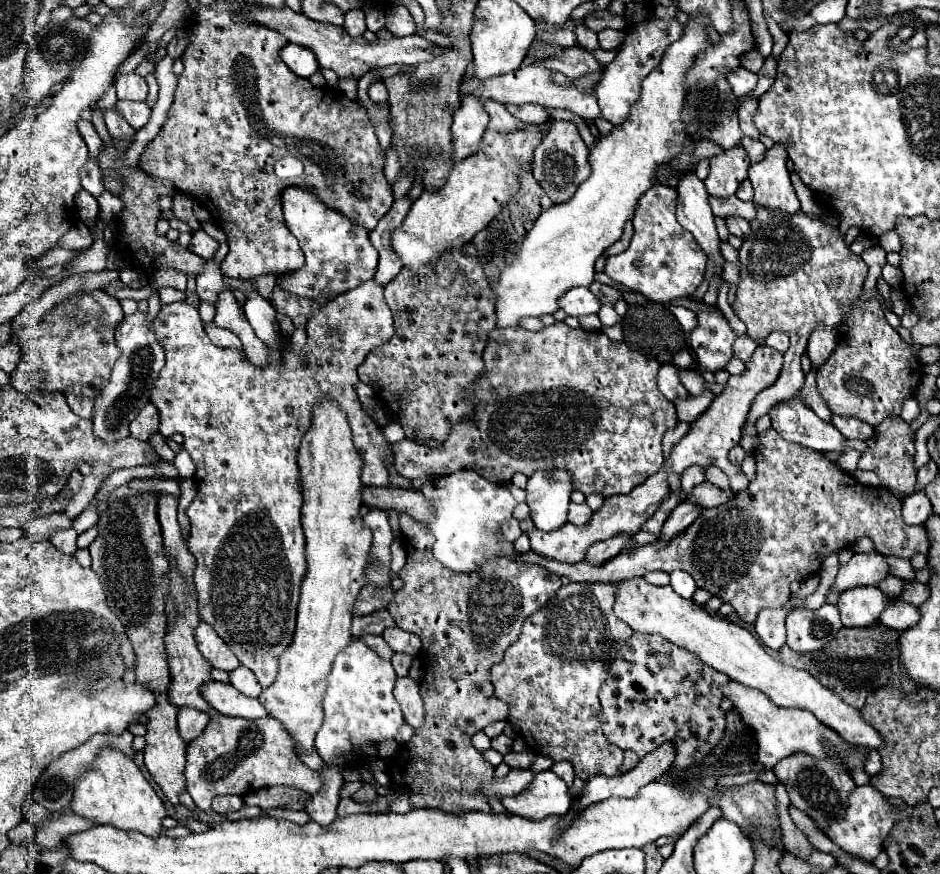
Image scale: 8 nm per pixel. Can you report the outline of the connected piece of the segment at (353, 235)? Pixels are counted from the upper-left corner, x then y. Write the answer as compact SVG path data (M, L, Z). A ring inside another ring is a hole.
M296 187L286 189L282 197L282 205L284 205L286 225L292 231L292 235L298 239L300 249L306 255L304 267L288 275L282 275L278 279L278 285L284 291L310 299L318 297L320 293L340 295L374 277L378 267L378 251L370 243L366 229L352 225L346 217L332 211L314 193L304 189L296 189Z

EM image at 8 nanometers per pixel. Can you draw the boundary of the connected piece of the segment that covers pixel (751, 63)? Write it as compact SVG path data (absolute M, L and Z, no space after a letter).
M752 49L750 53L744 53L744 55L740 57L740 63L742 63L744 69L748 69L748 71L752 71L752 73L758 73L758 71L762 69L762 65L764 65L764 57L760 55L758 49Z

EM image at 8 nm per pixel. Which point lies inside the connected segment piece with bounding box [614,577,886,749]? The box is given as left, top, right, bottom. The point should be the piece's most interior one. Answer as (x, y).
(727, 647)

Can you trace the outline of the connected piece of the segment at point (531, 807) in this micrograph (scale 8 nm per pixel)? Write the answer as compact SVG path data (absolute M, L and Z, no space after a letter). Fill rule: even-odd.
M552 771L536 773L534 781L516 797L502 799L504 807L512 815L520 815L532 821L546 819L550 815L566 815L572 805L568 785Z

